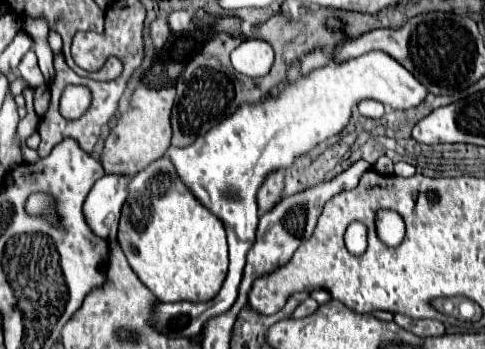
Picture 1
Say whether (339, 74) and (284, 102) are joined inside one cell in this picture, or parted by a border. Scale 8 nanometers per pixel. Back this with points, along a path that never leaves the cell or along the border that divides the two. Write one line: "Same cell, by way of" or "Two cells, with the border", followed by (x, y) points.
Same cell, by way of (313, 97)

